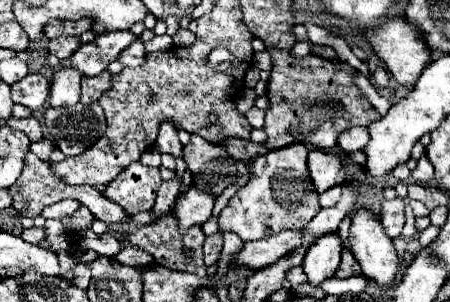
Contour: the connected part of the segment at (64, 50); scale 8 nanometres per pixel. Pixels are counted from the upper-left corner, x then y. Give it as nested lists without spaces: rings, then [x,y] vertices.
[[[60,36],[60,38],[54,38],[48,42],[46,50],[54,56],[58,56],[60,60],[62,58],[68,58],[72,52],[76,52],[80,48],[80,36]]]

